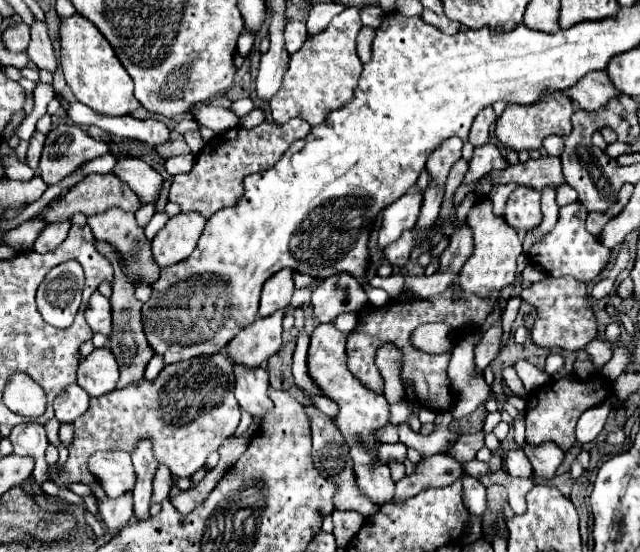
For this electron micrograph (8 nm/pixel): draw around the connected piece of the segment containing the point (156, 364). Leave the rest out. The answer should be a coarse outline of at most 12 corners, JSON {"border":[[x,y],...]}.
{"border":[[153,355],[147,363],[145,377],[155,379],[165,363]]}

